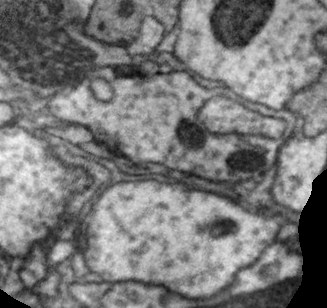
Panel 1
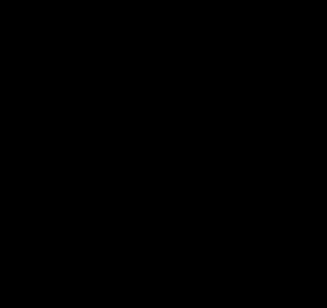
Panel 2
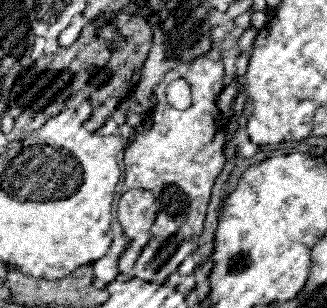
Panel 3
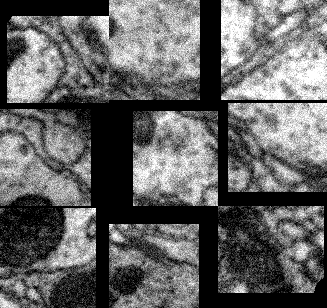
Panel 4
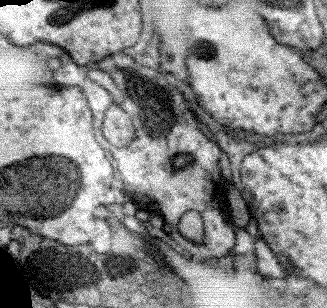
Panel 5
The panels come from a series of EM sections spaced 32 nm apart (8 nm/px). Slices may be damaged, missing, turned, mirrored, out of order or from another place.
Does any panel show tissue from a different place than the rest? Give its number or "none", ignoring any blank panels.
none

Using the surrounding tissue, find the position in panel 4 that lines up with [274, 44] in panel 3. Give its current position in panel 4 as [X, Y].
[305, 151]

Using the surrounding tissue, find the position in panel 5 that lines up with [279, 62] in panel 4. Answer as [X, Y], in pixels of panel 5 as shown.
[325, 152]

